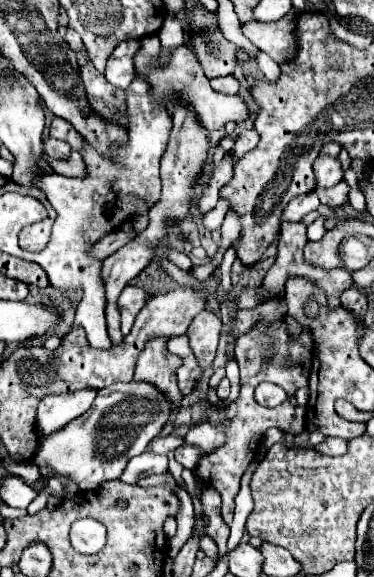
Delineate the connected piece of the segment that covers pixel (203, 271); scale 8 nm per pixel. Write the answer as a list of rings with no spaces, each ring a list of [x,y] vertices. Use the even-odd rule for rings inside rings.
[[[216,254],[208,264],[204,264],[204,266],[196,266],[196,268],[194,268],[194,276],[206,280],[206,278],[208,278],[208,276],[210,276],[218,266],[220,266],[220,262],[222,262],[222,256]]]

